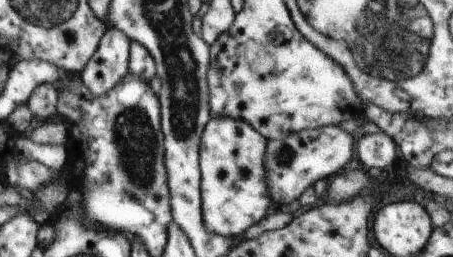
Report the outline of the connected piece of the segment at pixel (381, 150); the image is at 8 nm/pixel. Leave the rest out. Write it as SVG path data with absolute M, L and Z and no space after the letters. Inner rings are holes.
M363 133L358 138L357 153L361 163L369 168L383 169L395 166L397 143L387 133Z

